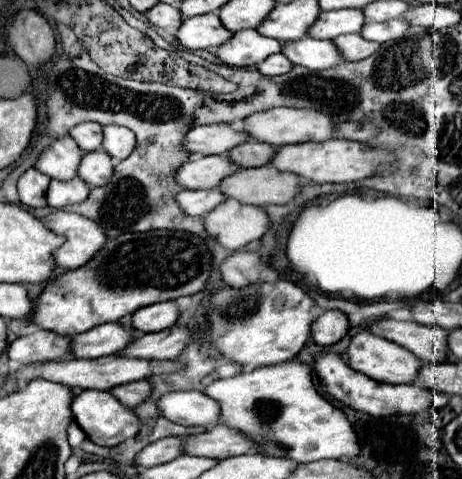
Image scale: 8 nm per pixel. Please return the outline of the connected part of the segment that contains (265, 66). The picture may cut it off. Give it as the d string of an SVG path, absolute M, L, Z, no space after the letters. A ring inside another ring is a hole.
M272 54L270 58L266 58L258 70L264 74L264 76L278 76L278 74L286 74L294 68L292 62L288 62L288 58L284 58L284 54Z

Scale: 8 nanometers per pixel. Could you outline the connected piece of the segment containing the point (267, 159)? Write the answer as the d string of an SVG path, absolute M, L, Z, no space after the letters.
M244 142L228 152L230 160L236 162L242 168L252 168L252 166L266 166L272 162L272 154L276 154L278 146L268 146L266 142Z

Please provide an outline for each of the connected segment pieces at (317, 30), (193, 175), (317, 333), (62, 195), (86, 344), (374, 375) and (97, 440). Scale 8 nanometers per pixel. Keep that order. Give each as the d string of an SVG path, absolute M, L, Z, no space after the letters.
M332 10L320 12L314 26L308 30L308 36L318 40L334 40L340 34L360 32L366 24L362 10Z
M200 156L180 166L176 180L182 188L188 190L208 190L220 186L220 182L236 170L240 168L232 166L232 162L228 162L228 156Z
M330 310L320 314L312 324L312 338L318 346L332 346L346 336L350 330L350 320L340 310Z
M74 178L72 182L52 180L46 198L48 198L48 206L60 210L60 208L72 206L72 204L84 202L84 198L88 198L88 194L90 194L90 186L80 178Z
M126 320L100 324L72 338L72 354L76 358L102 358L118 354L120 350L124 350L124 346L128 346L128 342L132 342L134 336L136 330L132 330Z
M360 332L352 338L350 346L348 346L348 364L350 368L366 374L368 378L376 380L376 382L386 382L386 384L412 384L416 380L416 374L420 370L422 360L416 358L410 350L404 350L402 346L388 342L386 338L380 338L372 332Z
M86 390L78 394L72 402L72 412L76 424L86 432L88 440L92 440L98 446L118 446L120 442L134 438L140 432L140 418L136 418L136 414L132 414L132 410L124 406L120 400L116 400L110 392Z

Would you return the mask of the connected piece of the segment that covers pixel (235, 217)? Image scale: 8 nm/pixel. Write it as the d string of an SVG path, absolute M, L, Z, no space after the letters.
M228 198L206 216L208 234L232 252L260 240L270 226L272 222L264 208L240 204L234 198Z

